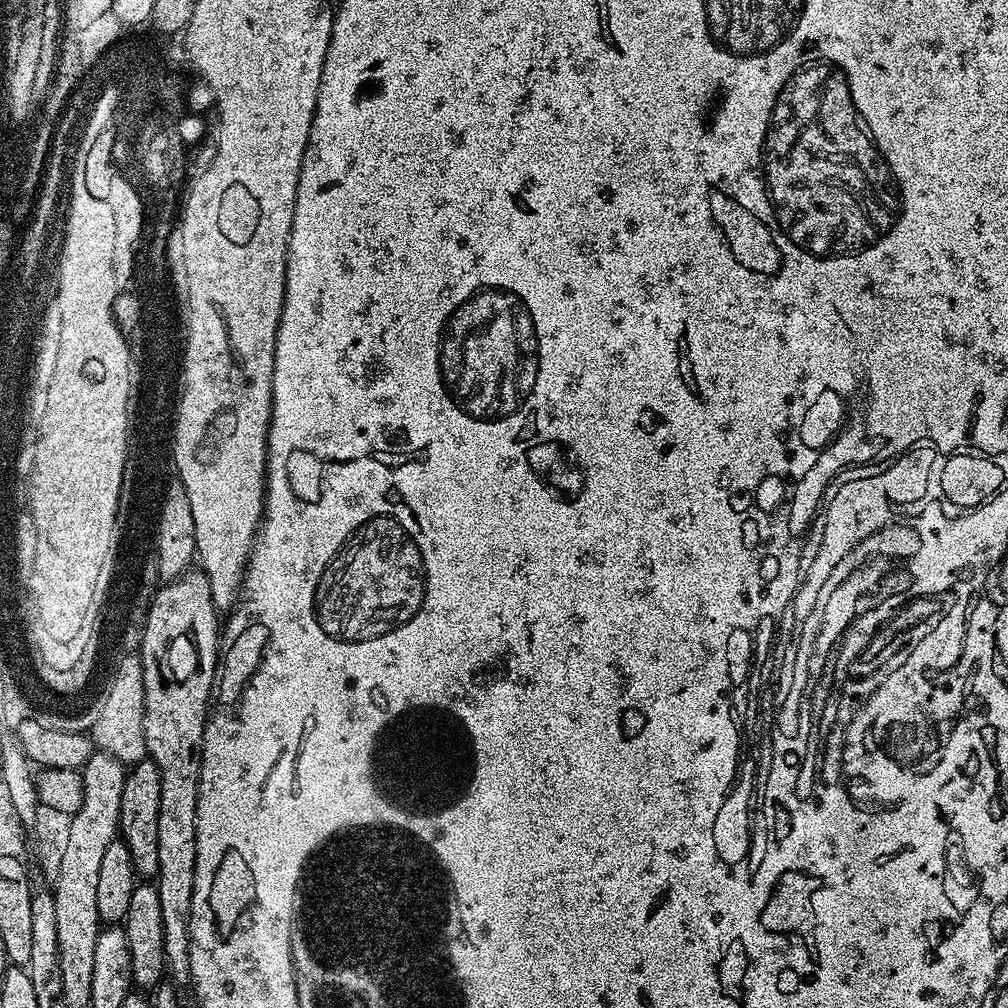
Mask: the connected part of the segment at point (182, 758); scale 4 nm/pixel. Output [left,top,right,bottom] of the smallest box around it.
[138,570,218,986]

